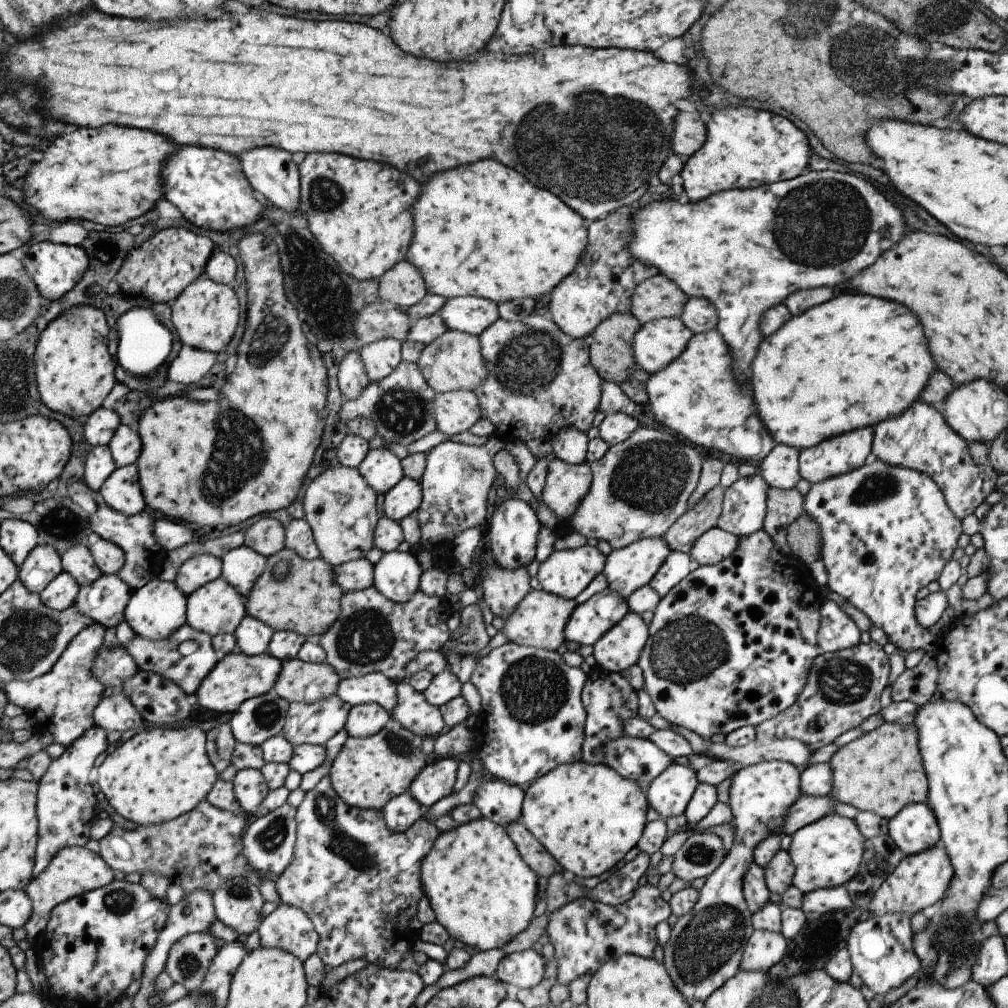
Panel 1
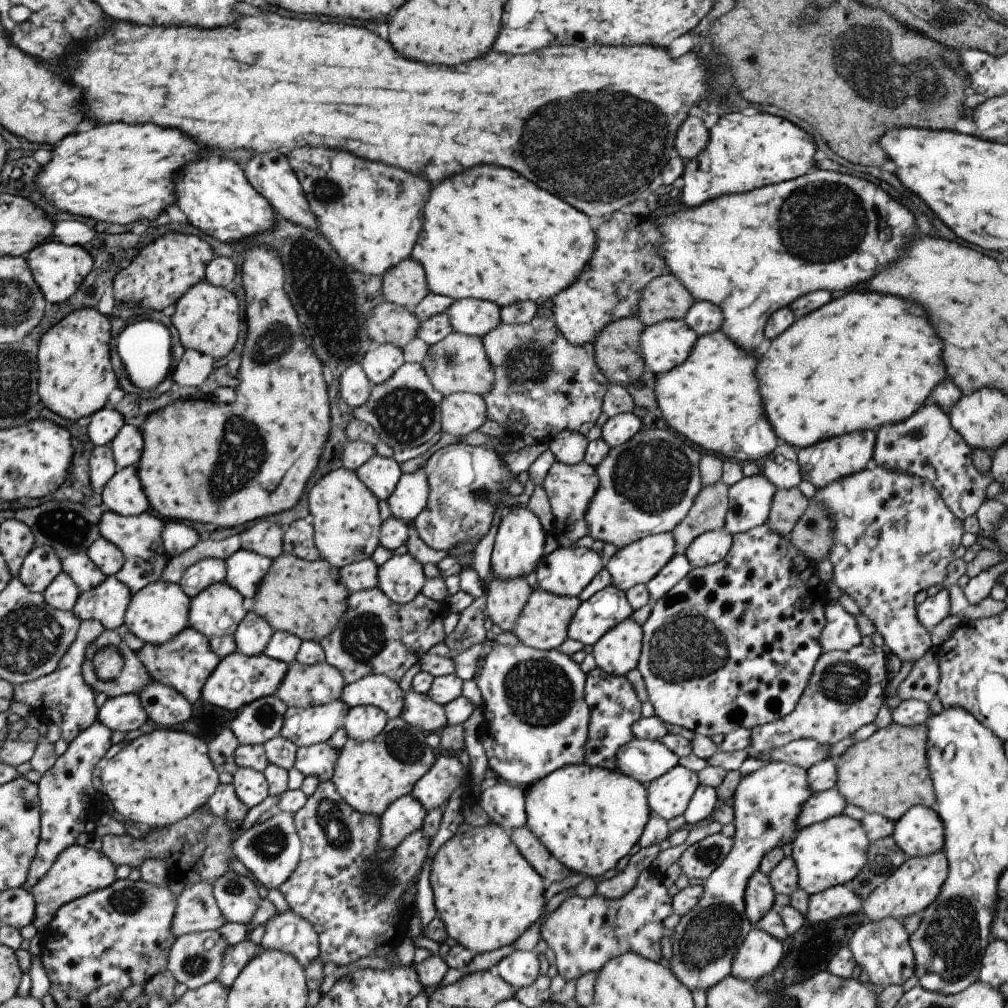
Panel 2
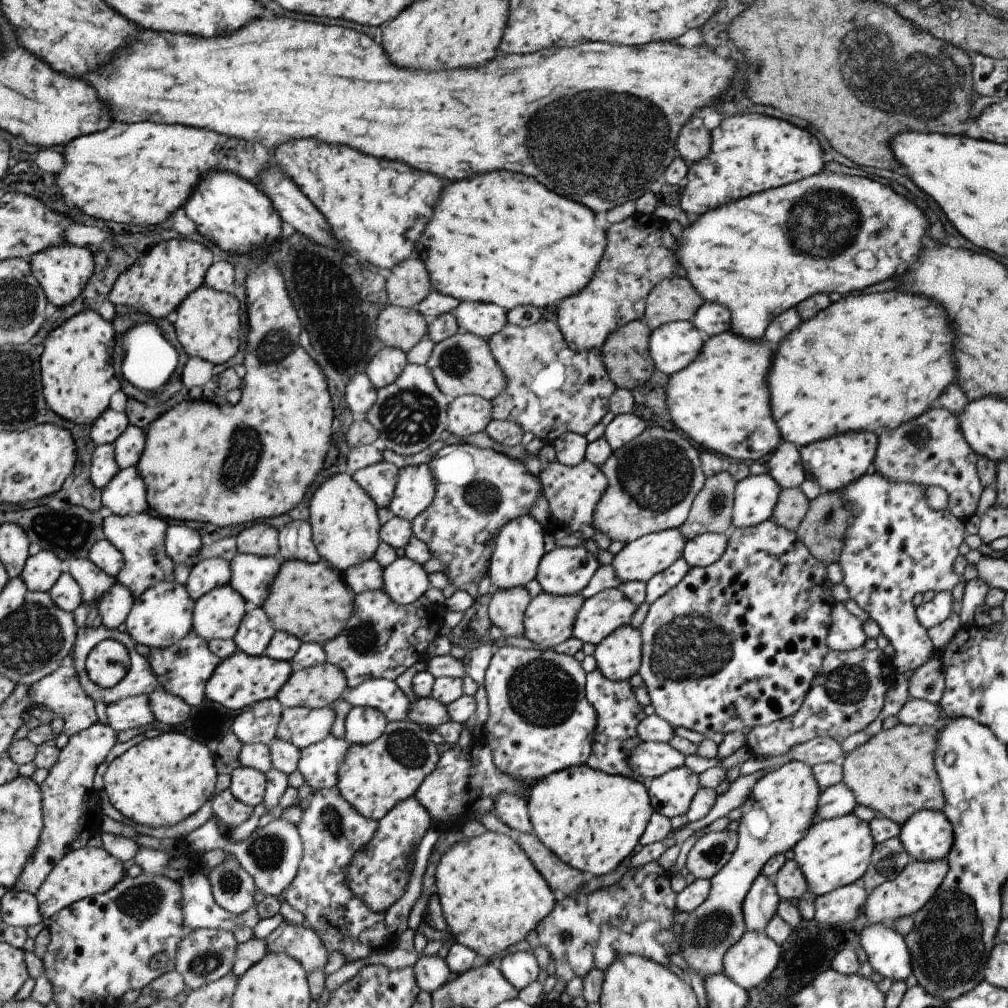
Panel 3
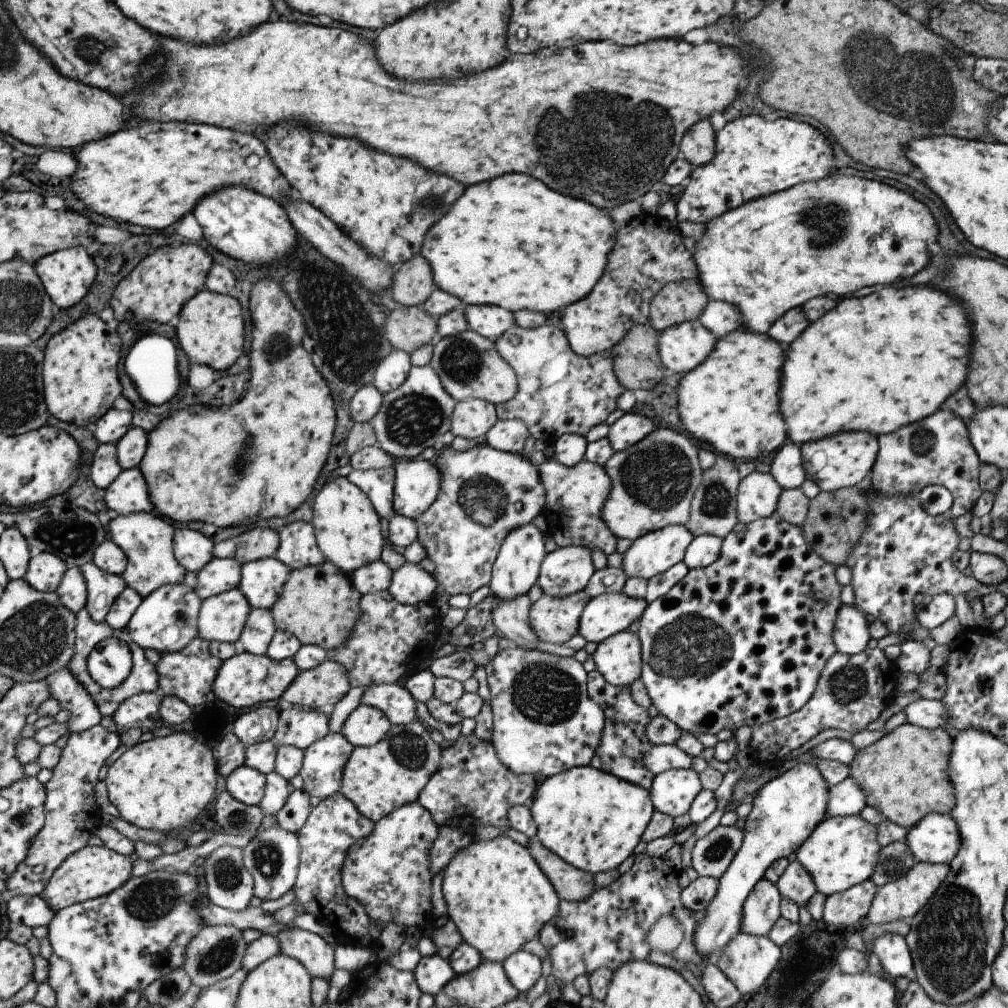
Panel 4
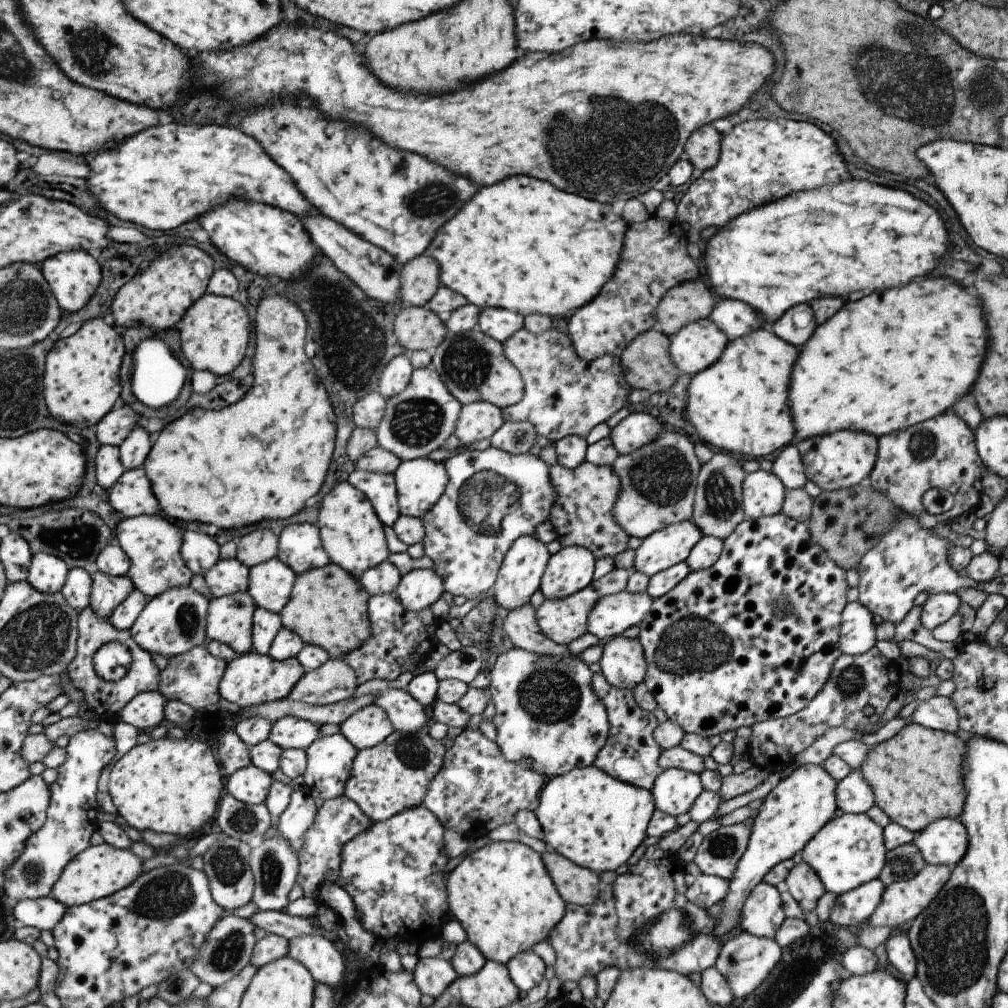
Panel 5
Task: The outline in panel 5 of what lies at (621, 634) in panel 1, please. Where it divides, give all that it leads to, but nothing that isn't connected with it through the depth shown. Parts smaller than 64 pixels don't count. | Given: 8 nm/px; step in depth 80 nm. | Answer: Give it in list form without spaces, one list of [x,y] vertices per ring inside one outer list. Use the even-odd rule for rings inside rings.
[[[612,637],[603,644],[597,663],[605,681],[616,688],[632,690],[644,681],[646,664],[636,638]]]

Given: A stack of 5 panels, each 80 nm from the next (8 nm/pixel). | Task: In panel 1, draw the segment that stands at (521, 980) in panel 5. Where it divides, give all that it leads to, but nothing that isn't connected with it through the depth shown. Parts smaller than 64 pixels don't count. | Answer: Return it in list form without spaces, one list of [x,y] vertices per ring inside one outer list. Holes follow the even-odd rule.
[[[527,949],[521,952],[509,953],[501,957],[499,964],[496,966],[496,971],[493,976],[504,982],[511,991],[516,989],[526,989],[535,986],[543,976],[545,960],[533,949]]]

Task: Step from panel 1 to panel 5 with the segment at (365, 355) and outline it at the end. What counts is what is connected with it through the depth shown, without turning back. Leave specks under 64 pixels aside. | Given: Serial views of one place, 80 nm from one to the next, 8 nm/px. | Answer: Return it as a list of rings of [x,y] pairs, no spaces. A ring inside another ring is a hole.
[[[407,353],[394,356],[383,368],[376,392],[383,399],[399,394],[407,386],[412,370]]]

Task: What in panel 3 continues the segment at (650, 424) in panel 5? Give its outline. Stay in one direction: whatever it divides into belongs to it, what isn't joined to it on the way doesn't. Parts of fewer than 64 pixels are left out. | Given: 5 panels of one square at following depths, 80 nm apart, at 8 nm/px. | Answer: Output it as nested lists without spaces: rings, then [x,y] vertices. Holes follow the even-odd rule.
[[[632,413],[615,415],[613,420],[605,426],[602,438],[611,450],[623,448],[635,436],[646,430],[647,424]]]

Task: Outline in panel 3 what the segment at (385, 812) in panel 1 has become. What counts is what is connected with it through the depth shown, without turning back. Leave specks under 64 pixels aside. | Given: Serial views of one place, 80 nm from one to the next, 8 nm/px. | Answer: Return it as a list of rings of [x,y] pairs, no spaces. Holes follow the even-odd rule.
[[[411,796],[397,802],[376,822],[377,830],[372,840],[365,844],[365,848],[361,848],[361,852],[353,856],[346,878],[347,888],[353,892],[353,896],[361,898],[373,912],[384,912],[403,896],[412,868],[408,857],[414,855],[417,844],[430,827],[431,819],[421,804]]]

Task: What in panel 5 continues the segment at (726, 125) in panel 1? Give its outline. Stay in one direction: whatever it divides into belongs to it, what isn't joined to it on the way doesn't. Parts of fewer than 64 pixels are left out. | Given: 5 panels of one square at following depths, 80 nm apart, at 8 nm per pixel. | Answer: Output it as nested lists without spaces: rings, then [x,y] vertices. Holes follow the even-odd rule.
[[[785,118],[747,120],[732,126],[729,133],[720,135],[719,159],[715,162],[715,166],[703,170],[676,205],[674,220],[679,224],[687,223],[693,230],[701,230],[707,226],[719,229],[729,222],[729,218],[733,220],[733,216],[739,216],[741,212],[749,212],[749,208],[757,208],[758,205],[767,204],[771,200],[779,200],[791,192],[811,190],[821,184],[837,184],[838,181],[850,178],[849,171],[845,168],[845,161],[839,154],[833,138],[809,122],[807,124],[793,122]]]

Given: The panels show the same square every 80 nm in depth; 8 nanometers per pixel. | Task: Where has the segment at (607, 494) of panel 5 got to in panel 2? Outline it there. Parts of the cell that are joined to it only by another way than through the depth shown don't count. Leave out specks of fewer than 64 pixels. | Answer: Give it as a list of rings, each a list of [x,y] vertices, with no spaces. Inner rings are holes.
[[[554,460],[553,464],[551,464],[551,468],[543,478],[542,486],[548,497],[551,515],[553,515],[550,533],[557,541],[557,547],[570,547],[579,538],[587,535],[583,514],[587,510],[589,498],[597,490],[597,482],[599,480],[597,480],[594,468],[584,461],[575,465],[565,465]]]

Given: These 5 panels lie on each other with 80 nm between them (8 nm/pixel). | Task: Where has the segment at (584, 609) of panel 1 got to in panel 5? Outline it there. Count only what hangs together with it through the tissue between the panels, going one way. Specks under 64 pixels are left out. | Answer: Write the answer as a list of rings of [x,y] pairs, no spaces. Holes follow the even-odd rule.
[[[647,592],[603,595],[585,616],[585,632],[597,640],[622,635],[625,629],[639,625],[653,600]]]

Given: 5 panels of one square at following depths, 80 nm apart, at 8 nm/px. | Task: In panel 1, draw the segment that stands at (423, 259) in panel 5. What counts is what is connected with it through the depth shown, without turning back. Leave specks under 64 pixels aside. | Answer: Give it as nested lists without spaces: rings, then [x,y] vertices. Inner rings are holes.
[[[405,260],[378,277],[377,299],[405,309],[425,296],[426,288],[418,268]]]

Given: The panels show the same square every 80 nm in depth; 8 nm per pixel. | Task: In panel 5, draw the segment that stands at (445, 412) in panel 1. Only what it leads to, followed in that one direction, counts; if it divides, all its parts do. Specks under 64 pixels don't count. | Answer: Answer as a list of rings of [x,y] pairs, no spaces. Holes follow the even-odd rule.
[[[476,401],[461,405],[453,435],[464,445],[489,439],[489,436],[503,424],[501,412],[493,404]]]

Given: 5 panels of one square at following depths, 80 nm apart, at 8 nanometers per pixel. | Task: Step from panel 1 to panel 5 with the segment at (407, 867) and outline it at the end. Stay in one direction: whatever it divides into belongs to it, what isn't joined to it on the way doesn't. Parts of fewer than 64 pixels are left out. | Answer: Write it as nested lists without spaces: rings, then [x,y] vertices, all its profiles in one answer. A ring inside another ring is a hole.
[[[344,795],[323,801],[315,810],[313,824],[309,824],[307,832],[303,834],[301,848],[297,852],[298,870],[295,882],[301,886],[303,898],[312,898],[319,902],[317,892],[323,883],[334,883],[339,876],[341,848],[345,842],[353,839],[357,834],[365,832],[372,822],[369,821],[359,808]]]

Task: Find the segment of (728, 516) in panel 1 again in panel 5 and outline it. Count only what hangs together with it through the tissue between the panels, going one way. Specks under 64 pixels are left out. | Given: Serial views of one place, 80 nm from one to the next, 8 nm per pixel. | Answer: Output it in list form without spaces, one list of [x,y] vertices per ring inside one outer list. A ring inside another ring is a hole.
[[[771,472],[747,474],[741,484],[741,510],[745,519],[755,520],[781,511],[786,489]]]

